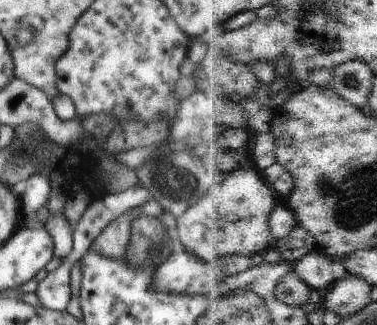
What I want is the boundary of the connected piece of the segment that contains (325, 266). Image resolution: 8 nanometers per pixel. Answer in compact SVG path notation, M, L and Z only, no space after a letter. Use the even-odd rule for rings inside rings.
M321 245L315 246L318 250L309 252L297 262L296 272L303 281L311 285L311 291L320 292L323 296L339 281L331 275L331 255L322 252Z

